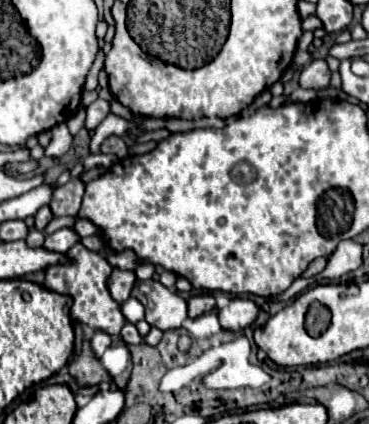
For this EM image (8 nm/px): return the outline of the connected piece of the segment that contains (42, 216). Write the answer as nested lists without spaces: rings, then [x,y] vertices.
[[[43,205],[43,207],[35,213],[35,229],[43,231],[43,229],[49,225],[49,221],[51,221],[51,219],[53,219],[53,215],[51,215],[49,205]]]

